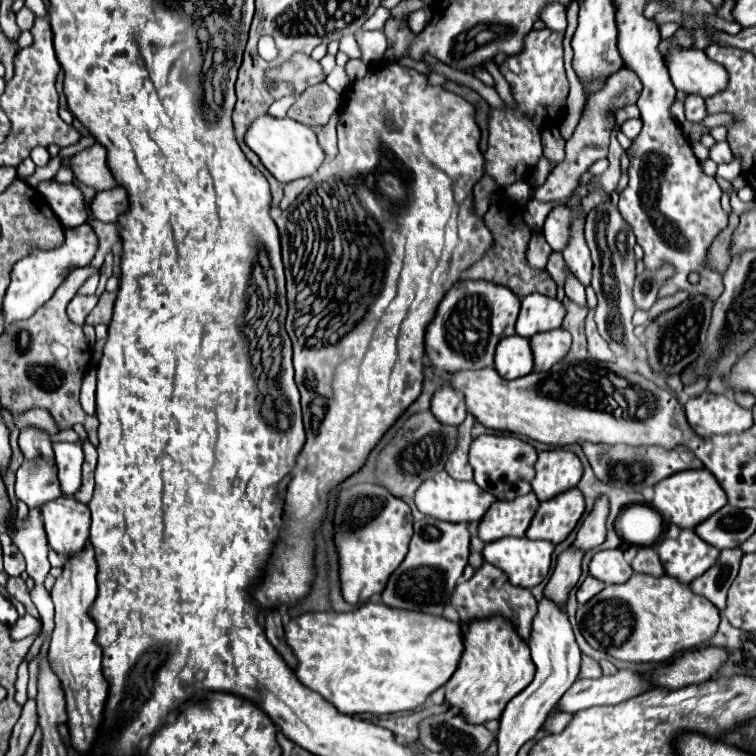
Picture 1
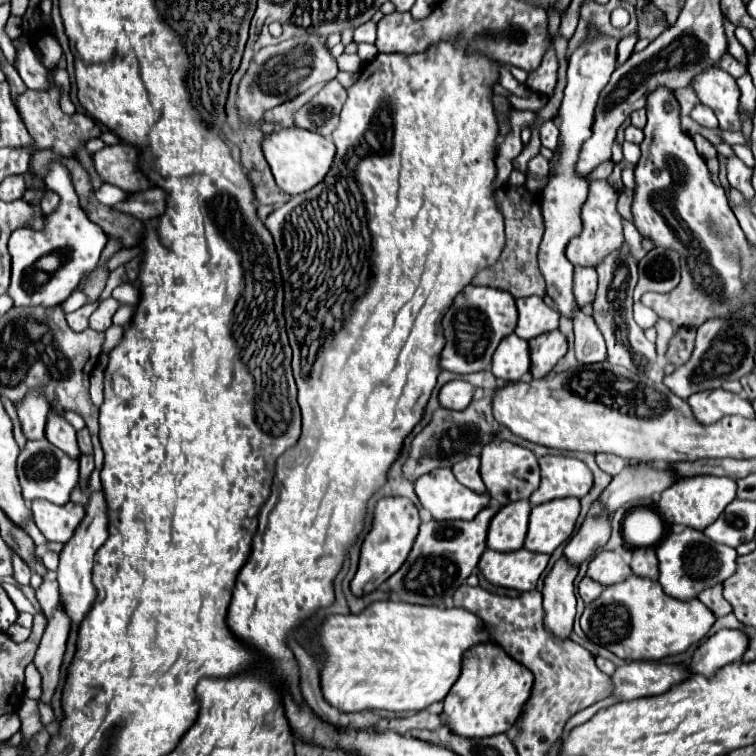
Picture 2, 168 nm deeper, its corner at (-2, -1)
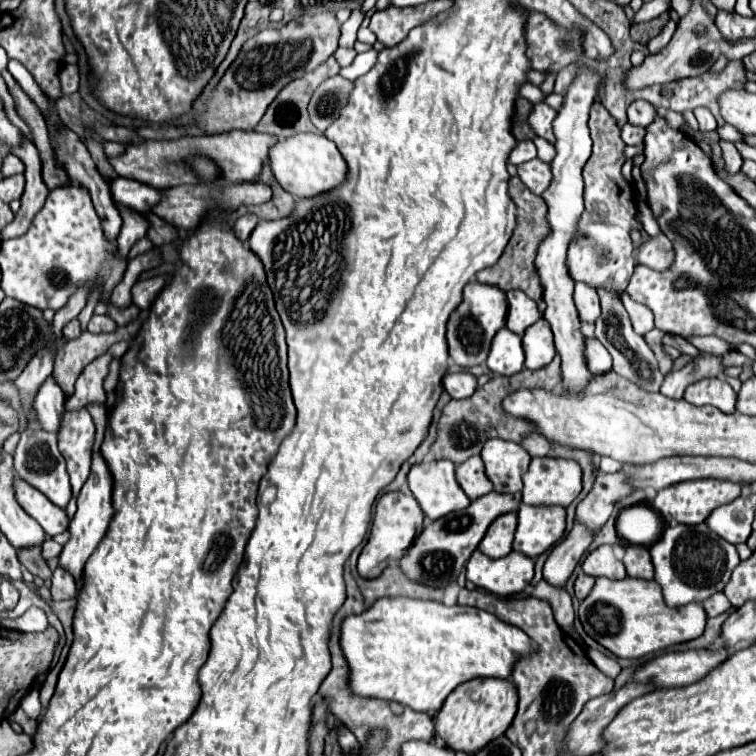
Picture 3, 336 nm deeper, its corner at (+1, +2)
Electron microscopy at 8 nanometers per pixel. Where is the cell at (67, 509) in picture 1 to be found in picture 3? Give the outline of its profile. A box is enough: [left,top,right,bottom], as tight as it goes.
[15,478,69,536]

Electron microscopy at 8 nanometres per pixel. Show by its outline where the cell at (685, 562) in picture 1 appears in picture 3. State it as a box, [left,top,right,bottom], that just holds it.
[649,524,741,606]

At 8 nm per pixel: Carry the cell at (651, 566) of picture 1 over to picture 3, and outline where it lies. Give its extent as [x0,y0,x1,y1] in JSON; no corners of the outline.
[623,546,653,580]

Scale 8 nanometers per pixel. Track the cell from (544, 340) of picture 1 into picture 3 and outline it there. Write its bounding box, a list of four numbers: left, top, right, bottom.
[523,320,555,370]

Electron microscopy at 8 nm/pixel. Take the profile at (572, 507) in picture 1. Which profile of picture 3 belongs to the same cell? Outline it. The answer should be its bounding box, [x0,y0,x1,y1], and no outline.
[513,506,567,558]

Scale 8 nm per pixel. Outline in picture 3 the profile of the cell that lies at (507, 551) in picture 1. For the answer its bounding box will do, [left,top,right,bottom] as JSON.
[467,550,535,596]

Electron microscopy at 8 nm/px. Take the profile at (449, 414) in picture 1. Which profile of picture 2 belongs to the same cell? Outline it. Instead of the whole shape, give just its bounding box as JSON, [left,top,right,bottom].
[440,379,474,409]

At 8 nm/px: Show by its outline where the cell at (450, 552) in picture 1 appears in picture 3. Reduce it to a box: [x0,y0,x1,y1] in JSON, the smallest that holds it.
[399,492,521,588]

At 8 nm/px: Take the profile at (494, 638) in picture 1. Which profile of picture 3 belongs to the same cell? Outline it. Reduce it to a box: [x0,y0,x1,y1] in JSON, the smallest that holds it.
[435,678,517,754]

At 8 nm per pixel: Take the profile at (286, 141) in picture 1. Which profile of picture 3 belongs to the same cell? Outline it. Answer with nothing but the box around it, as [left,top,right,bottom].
[269,132,347,198]

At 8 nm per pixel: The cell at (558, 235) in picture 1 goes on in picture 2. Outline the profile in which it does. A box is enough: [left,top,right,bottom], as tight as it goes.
[566,179,624,267]

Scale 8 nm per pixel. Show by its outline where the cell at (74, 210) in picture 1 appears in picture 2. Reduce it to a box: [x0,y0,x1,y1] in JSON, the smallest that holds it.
[96,183,128,205]

